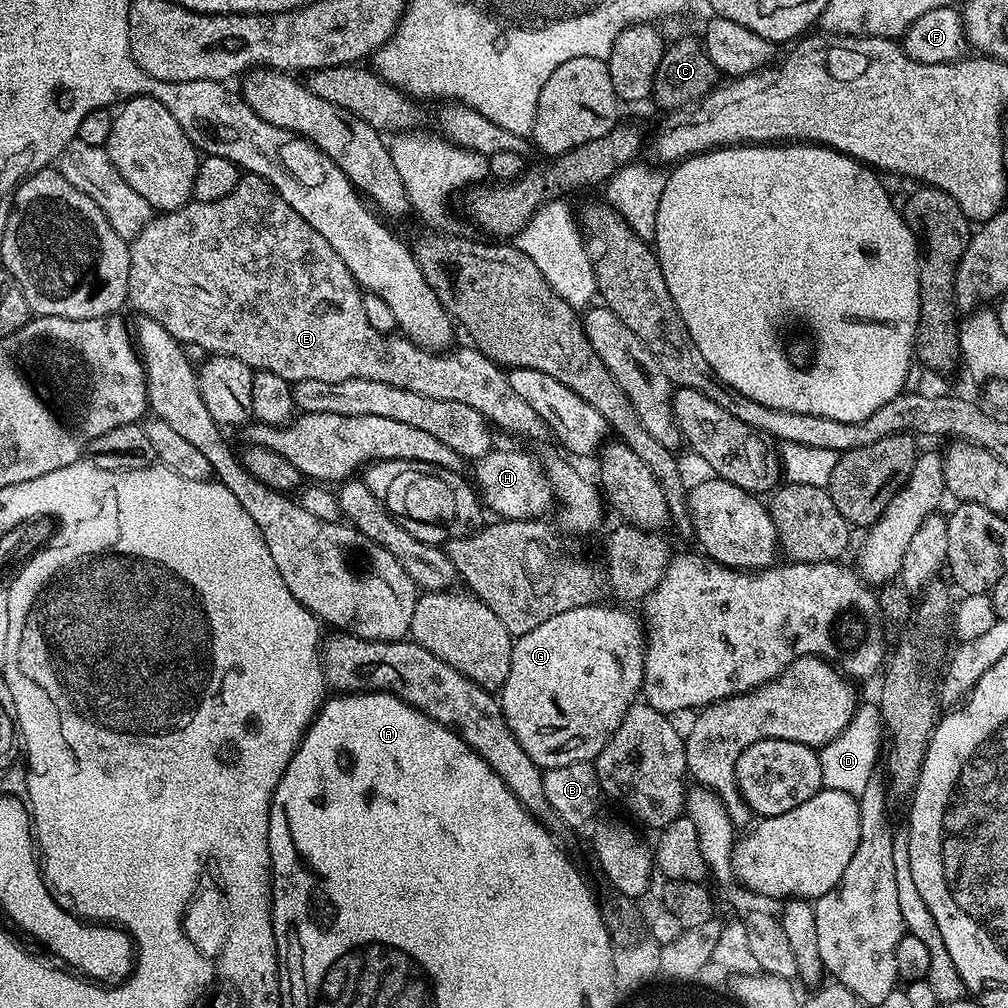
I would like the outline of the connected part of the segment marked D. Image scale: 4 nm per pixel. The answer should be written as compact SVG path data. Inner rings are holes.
M861 703L857 707L856 713L850 718L846 728L819 749L824 788L842 790L846 794L858 798L862 794L862 790L866 790L870 778L877 775L876 759L879 756L881 759L882 741L885 736L884 722L880 718L879 703Z

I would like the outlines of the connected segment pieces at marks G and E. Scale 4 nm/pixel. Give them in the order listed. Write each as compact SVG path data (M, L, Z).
M593 602L554 614L542 626L534 626L534 630L515 637L510 674L506 674L498 699L517 743L541 770L595 761L641 695L644 660L632 660L632 624L642 622L641 617L636 612L627 612L627 607L607 608L604 604L607 603Z
M241 175L238 186L234 186L234 190L230 190L230 194L226 194L226 198L218 198L218 202L196 200L174 209L173 212L153 215L149 224L130 241L128 300L137 308L135 311L139 315L154 318L154 322L162 325L175 340L180 341L181 345L194 343L204 347L210 354L238 358L238 362L246 362L246 366L250 366L253 370L273 372L289 382L309 380L310 382L337 384L354 378L366 378L374 382L386 382L390 386L414 390L414 394L426 394L428 398L466 402L466 406L474 406L474 410L483 414L489 425L495 426L497 429L500 427L504 432L513 432L516 436L529 436L532 440L540 440L550 432L548 423L523 398L518 398L518 394L514 394L514 386L510 386L505 369L501 365L495 364L489 356L480 353L479 348L467 346L468 348L460 348L457 352L433 350L421 347L404 334L385 334L374 330L374 326L370 326L369 320L366 319L364 292L347 268L346 262L335 253L334 247L330 246L325 238L322 238L322 234L310 226L310 223L306 222L301 214L296 213L260 176Z

